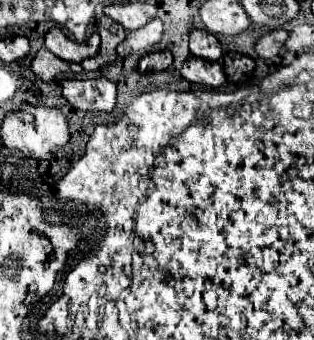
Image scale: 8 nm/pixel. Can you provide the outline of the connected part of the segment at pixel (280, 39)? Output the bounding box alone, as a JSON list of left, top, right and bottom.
[256,29,288,59]

